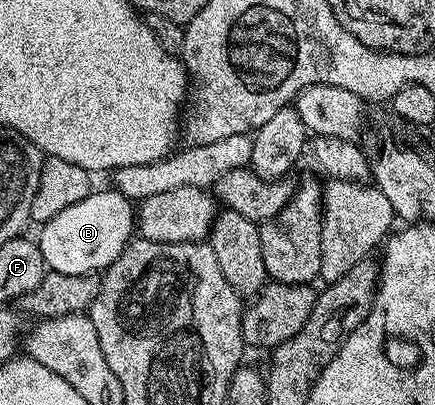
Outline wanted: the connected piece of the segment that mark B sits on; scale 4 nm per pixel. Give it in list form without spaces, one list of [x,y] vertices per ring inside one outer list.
[[[94,189],[89,192],[83,201],[75,201],[68,209],[63,209],[59,217],[51,217],[41,228],[41,236],[36,236],[35,241],[43,253],[46,268],[59,273],[101,273],[121,256],[123,249],[131,242],[135,235],[135,207],[127,198],[123,197],[116,189],[100,191]]]

